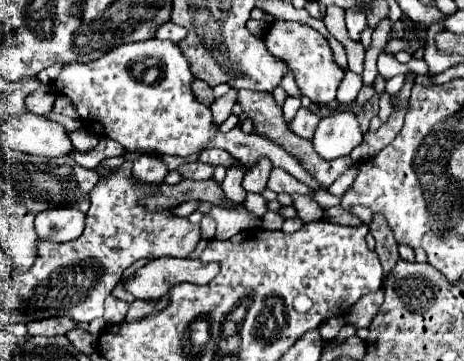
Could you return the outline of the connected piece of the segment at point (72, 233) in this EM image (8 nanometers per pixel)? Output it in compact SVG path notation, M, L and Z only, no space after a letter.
M49 209L35 217L35 231L39 239L53 243L75 241L85 229L85 215L77 209Z

